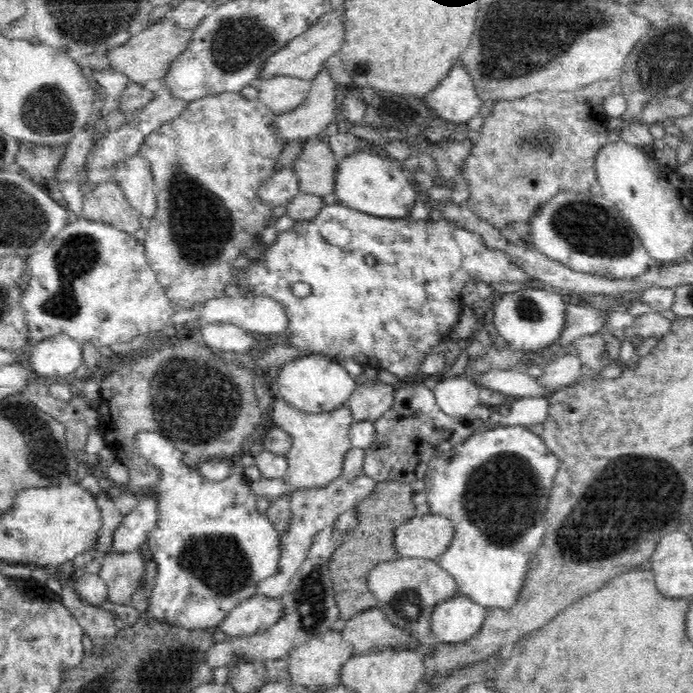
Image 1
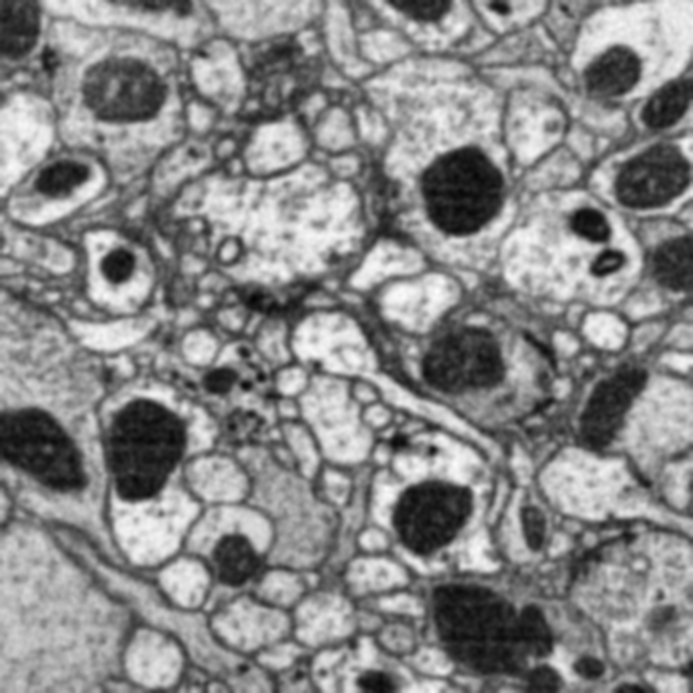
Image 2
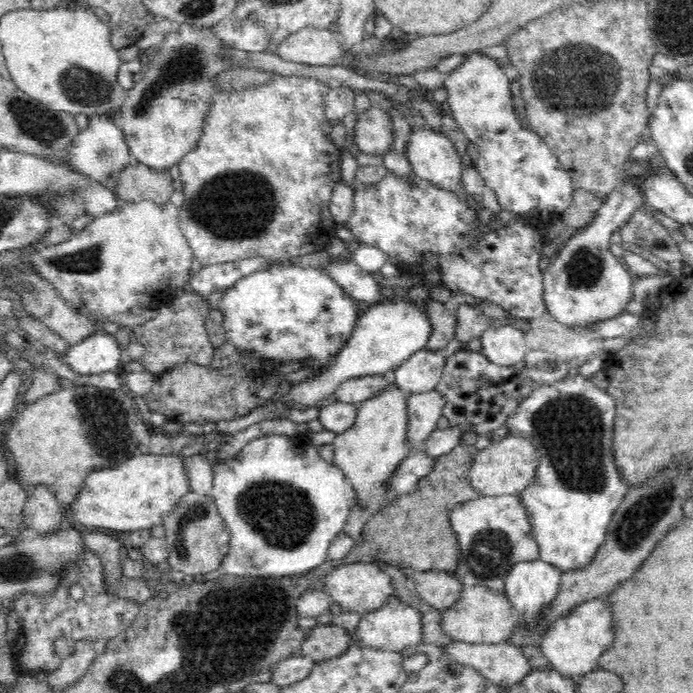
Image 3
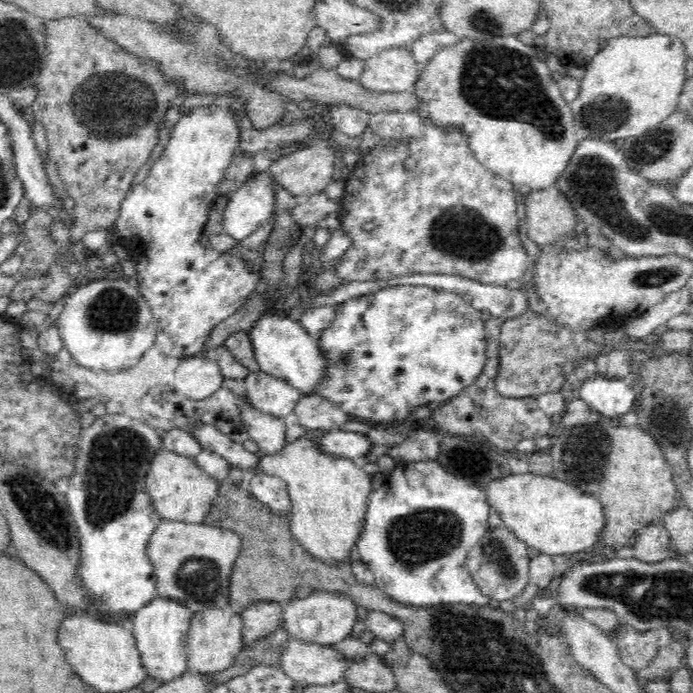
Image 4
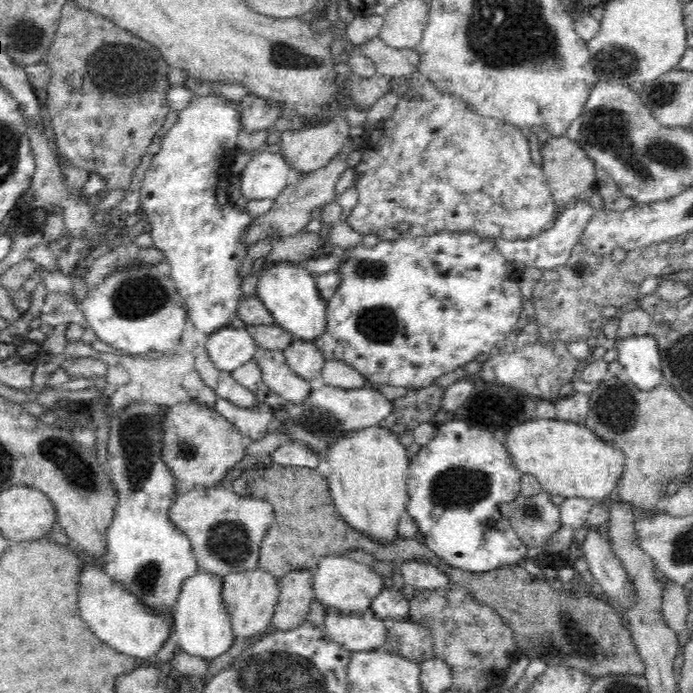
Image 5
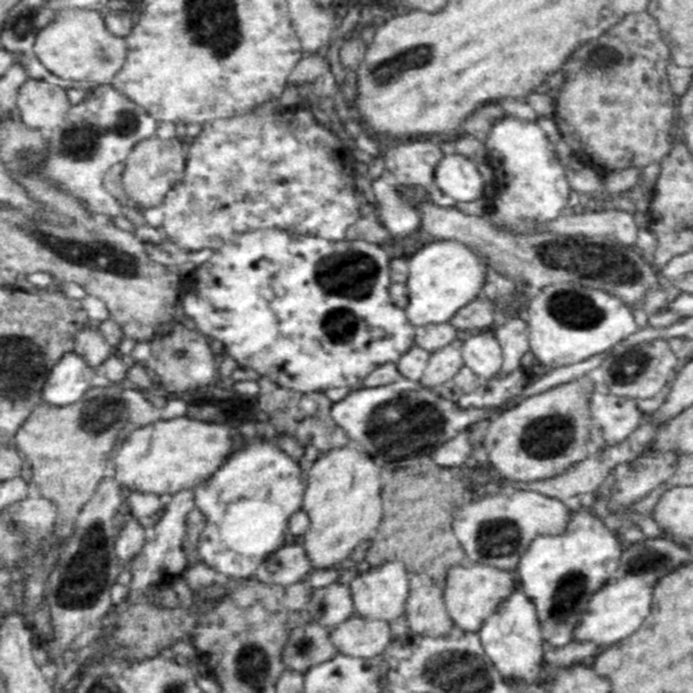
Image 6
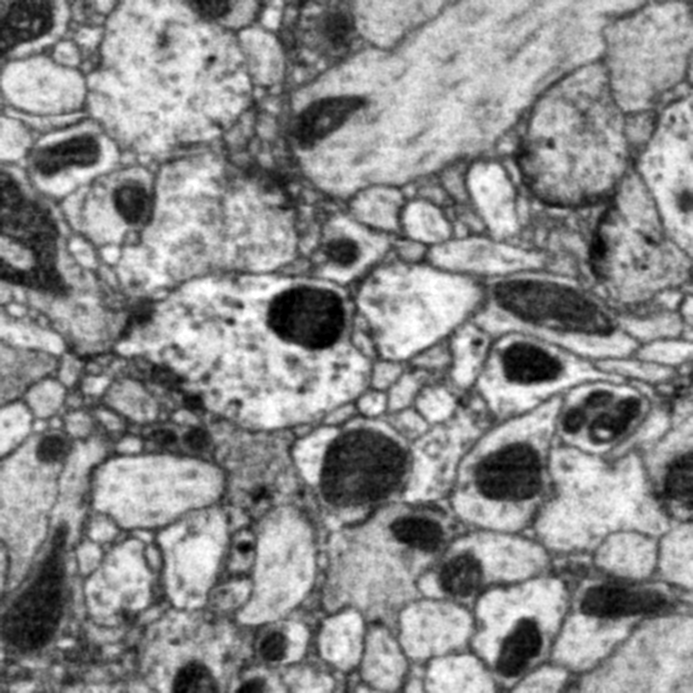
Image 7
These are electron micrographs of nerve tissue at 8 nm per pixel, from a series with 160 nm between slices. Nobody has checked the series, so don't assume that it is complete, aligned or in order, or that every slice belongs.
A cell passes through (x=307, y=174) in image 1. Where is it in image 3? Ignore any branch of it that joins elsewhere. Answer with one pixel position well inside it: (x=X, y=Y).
(x=373, y=133)

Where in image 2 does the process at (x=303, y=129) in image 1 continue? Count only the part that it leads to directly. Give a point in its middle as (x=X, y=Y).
(x=337, y=34)

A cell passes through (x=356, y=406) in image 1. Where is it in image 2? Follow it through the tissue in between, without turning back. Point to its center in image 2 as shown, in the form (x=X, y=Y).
(x=271, y=340)

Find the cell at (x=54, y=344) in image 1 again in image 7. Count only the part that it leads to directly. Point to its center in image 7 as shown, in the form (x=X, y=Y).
(x=10, y=426)

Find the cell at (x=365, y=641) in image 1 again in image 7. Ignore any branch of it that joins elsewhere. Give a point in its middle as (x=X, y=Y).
(x=384, y=666)

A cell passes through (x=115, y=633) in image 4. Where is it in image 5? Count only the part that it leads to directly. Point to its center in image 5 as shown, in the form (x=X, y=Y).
(x=107, y=608)

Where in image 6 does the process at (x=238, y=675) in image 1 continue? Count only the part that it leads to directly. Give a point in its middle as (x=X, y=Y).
(x=311, y=645)

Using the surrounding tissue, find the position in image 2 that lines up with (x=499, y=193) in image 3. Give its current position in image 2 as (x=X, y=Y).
(x=199, y=196)

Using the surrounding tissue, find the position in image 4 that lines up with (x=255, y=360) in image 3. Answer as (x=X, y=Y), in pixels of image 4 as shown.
(x=442, y=390)

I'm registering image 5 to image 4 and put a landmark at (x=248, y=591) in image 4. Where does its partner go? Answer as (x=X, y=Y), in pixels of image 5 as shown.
(x=288, y=557)

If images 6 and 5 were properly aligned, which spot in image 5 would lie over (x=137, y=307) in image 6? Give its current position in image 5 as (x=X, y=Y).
(x=576, y=302)

